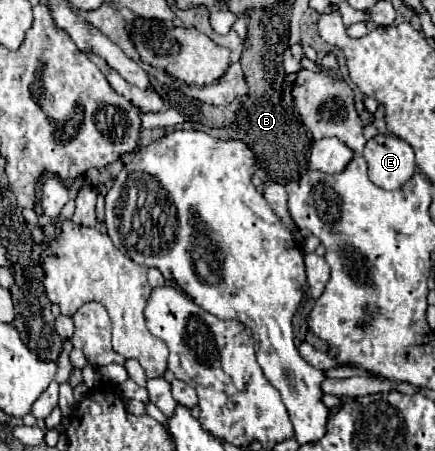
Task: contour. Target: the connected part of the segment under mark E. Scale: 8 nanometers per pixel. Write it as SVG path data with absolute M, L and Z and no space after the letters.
M378 134L364 148L370 180L384 190L400 188L416 172L414 150L398 136Z

